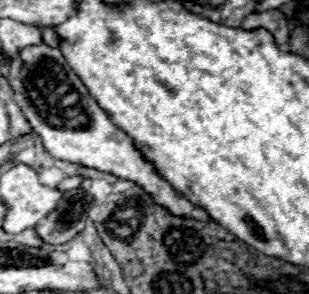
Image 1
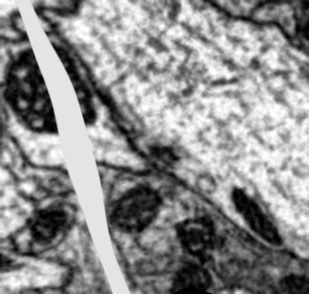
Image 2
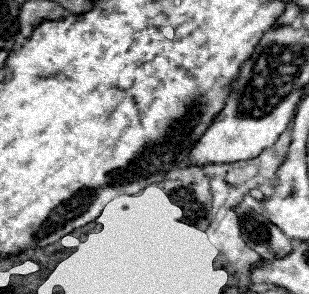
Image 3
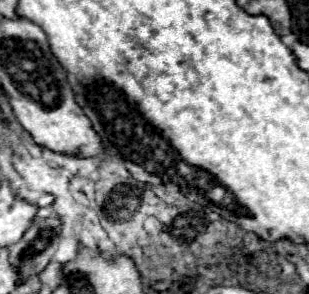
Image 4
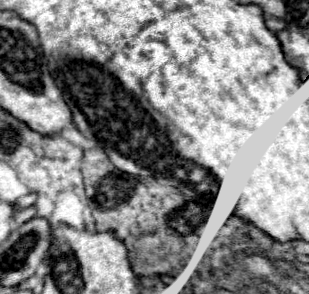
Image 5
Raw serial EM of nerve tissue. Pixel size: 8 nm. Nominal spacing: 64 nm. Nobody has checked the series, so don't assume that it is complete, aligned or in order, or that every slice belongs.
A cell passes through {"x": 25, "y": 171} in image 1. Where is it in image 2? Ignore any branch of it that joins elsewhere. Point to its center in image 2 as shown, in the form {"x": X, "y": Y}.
{"x": 4, "y": 209}

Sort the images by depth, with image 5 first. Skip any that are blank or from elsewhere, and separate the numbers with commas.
5, 4, 3, 2, 1

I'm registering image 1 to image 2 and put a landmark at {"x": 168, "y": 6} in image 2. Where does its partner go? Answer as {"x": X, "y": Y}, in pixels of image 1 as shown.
{"x": 153, "y": 11}

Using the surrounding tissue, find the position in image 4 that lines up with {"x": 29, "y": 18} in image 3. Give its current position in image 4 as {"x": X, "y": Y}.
{"x": 279, "y": 18}

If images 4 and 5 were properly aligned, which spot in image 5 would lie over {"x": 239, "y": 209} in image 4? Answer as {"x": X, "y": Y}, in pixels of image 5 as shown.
{"x": 249, "y": 216}

